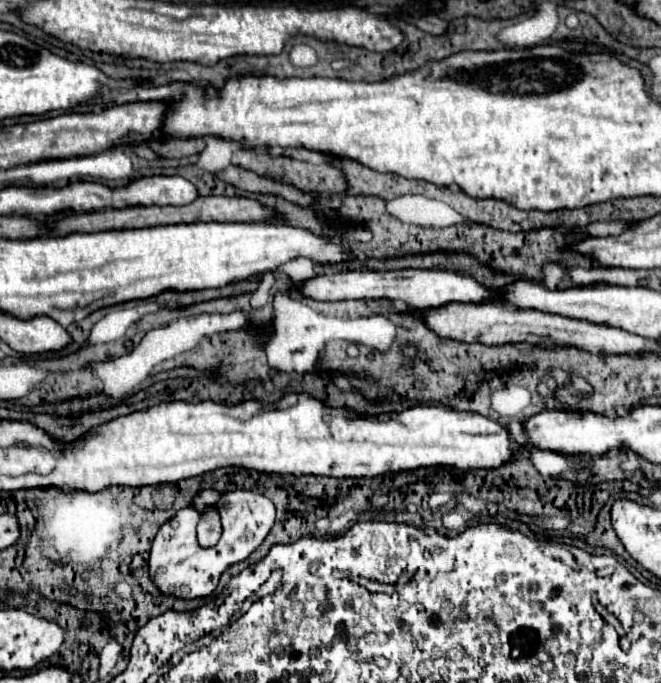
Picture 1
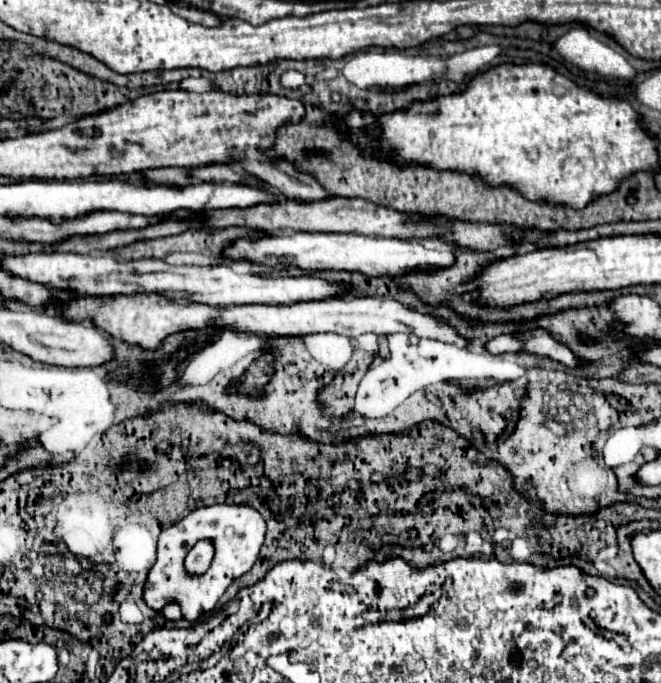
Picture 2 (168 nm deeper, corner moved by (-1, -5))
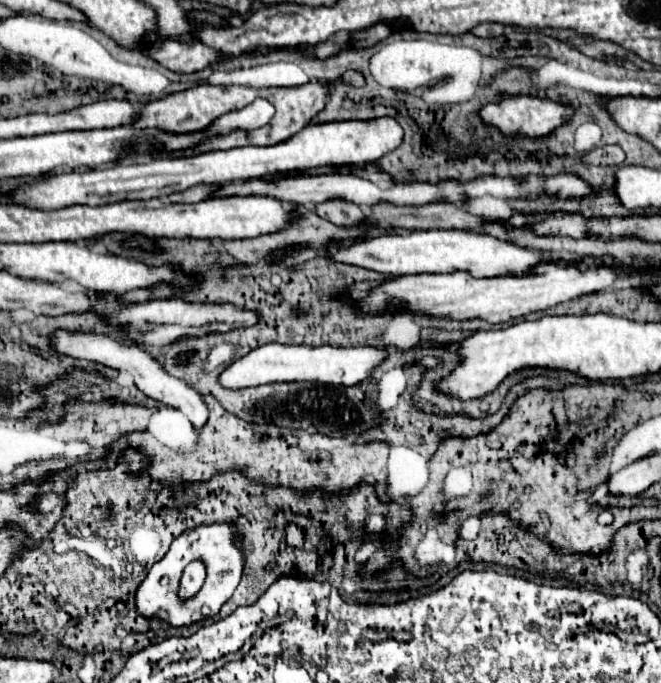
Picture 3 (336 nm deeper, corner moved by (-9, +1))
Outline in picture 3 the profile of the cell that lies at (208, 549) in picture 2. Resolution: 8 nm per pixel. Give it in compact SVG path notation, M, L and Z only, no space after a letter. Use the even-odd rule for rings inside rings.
M201 561L189 563L187 569L185 569L185 573L183 573L183 577L181 577L179 595L181 595L183 599L193 597L193 595L201 589L203 581L205 581L205 567L201 565Z

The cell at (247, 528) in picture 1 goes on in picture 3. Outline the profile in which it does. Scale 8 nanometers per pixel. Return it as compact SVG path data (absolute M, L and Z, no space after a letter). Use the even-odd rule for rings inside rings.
M213 523L213 525L189 529L171 543L171 549L167 551L167 555L149 569L147 577L139 585L135 593L137 613L147 619L163 619L165 623L171 623L173 627L185 627L205 617L213 617L219 613L221 605L233 595L235 587L239 585L243 565L245 563L243 563L243 553L239 543L239 531L235 525ZM189 561L203 561L207 579L197 595L189 599L181 599L175 595L175 591L179 589L179 579Z

